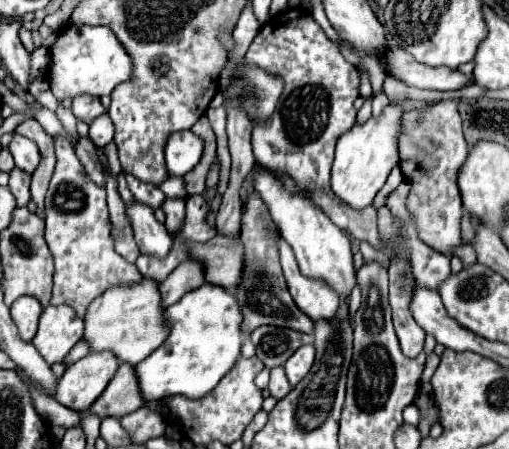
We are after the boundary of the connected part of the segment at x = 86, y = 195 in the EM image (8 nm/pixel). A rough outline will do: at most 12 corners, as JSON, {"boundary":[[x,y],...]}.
{"boundary":[[55,138],[49,304],[85,318],[141,272],[115,252],[105,188]]}

